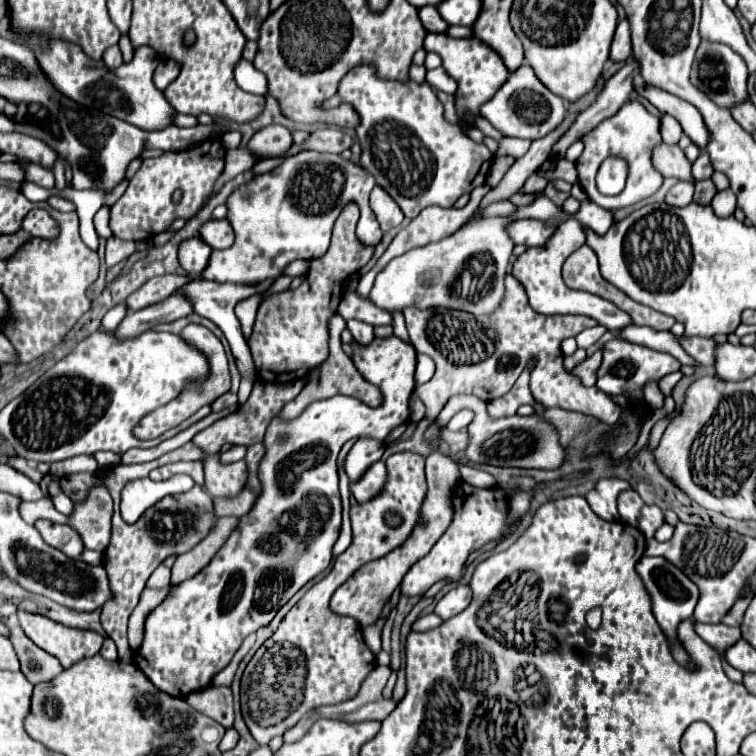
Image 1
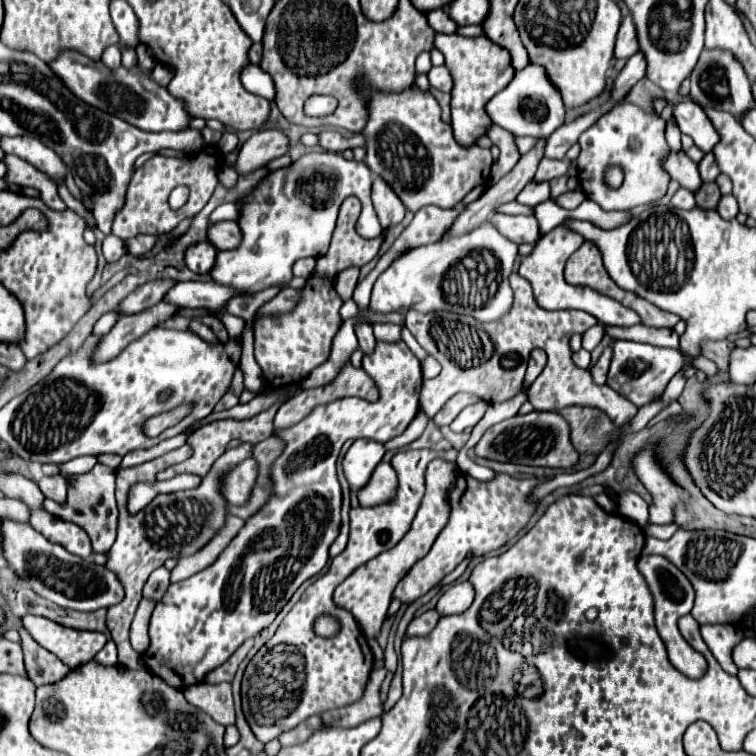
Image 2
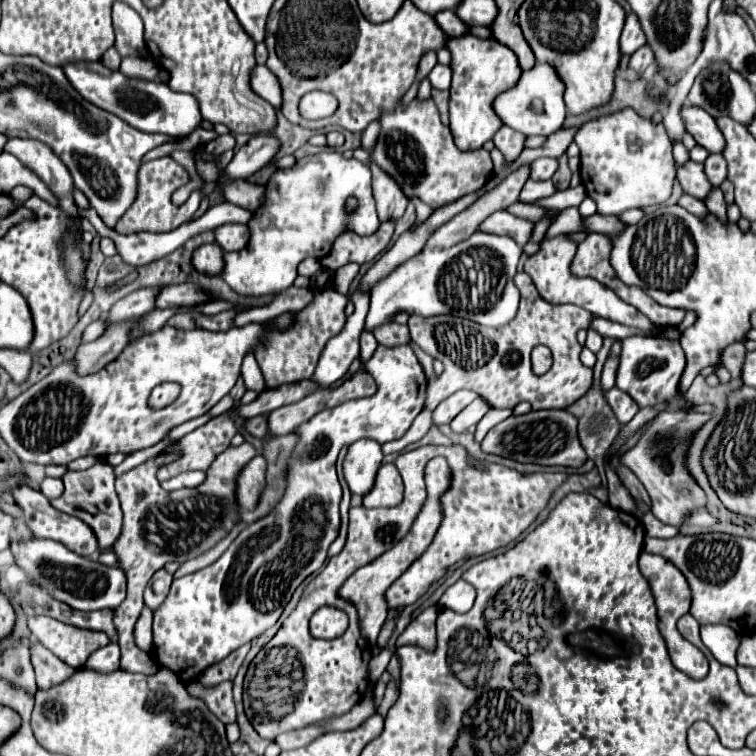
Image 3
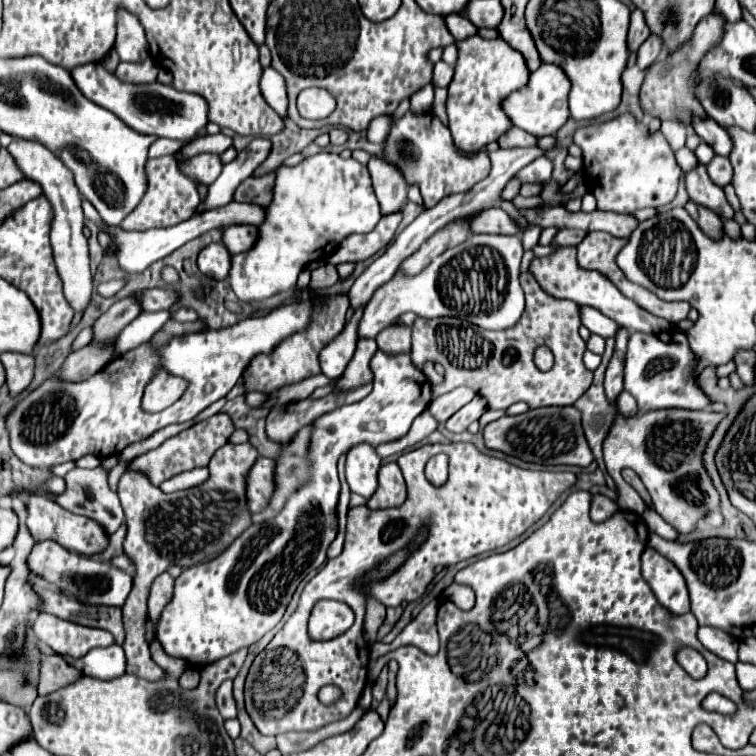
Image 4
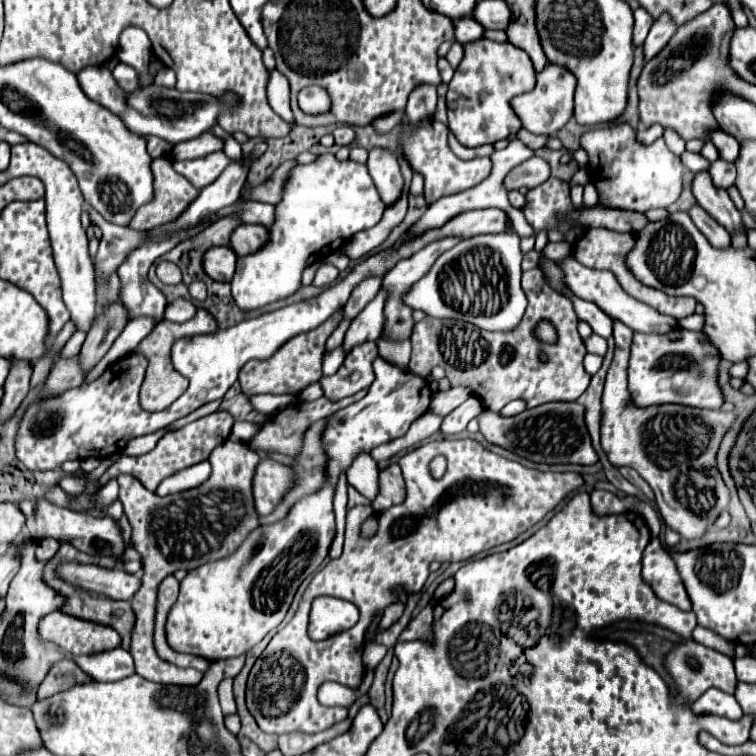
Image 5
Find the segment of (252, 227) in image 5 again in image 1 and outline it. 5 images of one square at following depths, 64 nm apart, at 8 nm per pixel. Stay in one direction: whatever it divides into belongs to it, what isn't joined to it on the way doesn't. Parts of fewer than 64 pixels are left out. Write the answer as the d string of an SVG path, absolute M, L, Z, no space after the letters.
M210 218L200 226L200 238L214 250L224 250L230 248L234 242L234 232L232 226L226 220L214 220Z

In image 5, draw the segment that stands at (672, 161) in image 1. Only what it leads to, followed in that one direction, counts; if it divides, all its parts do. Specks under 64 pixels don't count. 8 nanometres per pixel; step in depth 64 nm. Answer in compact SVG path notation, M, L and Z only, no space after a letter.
M698 172L694 176L694 180L692 180L692 194L694 194L698 206L702 206L728 232L732 232L736 228L746 230L744 224L742 224L742 220L740 220L740 212L732 204L728 192L722 190L722 188L716 188L712 184L708 172Z

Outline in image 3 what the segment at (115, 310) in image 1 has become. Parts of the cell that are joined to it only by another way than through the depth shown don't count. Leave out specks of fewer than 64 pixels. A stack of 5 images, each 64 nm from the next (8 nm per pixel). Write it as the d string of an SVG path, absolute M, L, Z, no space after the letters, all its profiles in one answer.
M100 318L100 320L96 320L92 326L88 326L86 328L86 332L84 332L84 342L92 342L92 340L96 340L96 338L100 338L102 334L104 334L104 318Z

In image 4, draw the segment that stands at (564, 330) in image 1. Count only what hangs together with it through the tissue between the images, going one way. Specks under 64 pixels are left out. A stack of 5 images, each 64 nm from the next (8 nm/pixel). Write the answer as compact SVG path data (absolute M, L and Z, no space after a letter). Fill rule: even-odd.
M530 272L520 274L520 286L526 296L526 308L520 316L520 320L506 330L490 332L476 328L476 324L460 318L416 318L412 324L412 360L418 368L424 366L426 360L440 362L444 366L444 382L438 386L432 386L432 398L438 398L458 386L468 386L476 394L484 396L488 406L494 410L506 410L508 406L516 402L526 402L530 408L542 408L542 406L572 406L592 384L592 372L584 366L582 354L586 350L584 340L578 334L578 328L582 324L580 320L580 306L570 300L552 300L546 292L540 290L536 278L532 278ZM538 346L548 346L554 354L554 366L548 372L540 372L534 366L534 350ZM622 390L620 398L616 398L616 406L618 406L618 412L622 412L624 418L630 418L630 416L634 416L638 412L636 400L626 390Z

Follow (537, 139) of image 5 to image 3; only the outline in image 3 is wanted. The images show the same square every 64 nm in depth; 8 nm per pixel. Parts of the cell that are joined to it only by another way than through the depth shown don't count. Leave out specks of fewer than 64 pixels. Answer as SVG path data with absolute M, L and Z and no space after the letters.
M504 126L498 130L498 134L492 138L492 142L496 144L496 148L504 154L506 162L510 164L512 160L516 160L516 156L520 156L522 148L524 148L524 138L520 132Z

